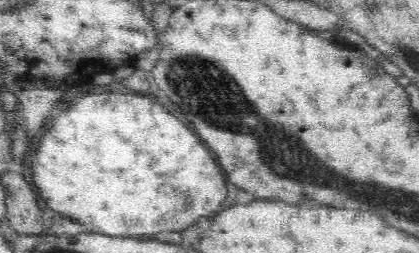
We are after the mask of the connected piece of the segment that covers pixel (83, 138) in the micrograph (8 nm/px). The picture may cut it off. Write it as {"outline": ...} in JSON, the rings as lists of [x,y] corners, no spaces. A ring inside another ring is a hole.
{"outline":[[[91,92],[91,96],[79,98],[73,106],[69,106],[63,114],[59,114],[55,120],[51,120],[49,130],[39,138],[39,148],[35,152],[35,160],[29,162],[33,182],[37,187],[36,193],[46,201],[47,206],[53,211],[69,216],[71,219],[87,224],[93,232],[107,234],[107,236],[153,236],[163,230],[185,230],[187,224],[193,224],[199,216],[209,216],[211,212],[218,210],[227,196],[225,185],[225,172],[218,161],[209,154],[209,148],[193,134],[183,122],[179,122],[175,116],[171,116],[161,104],[146,95],[139,93],[119,92]]]}

